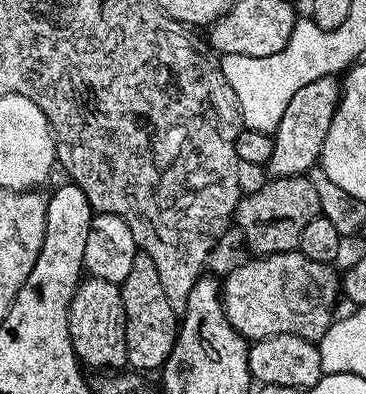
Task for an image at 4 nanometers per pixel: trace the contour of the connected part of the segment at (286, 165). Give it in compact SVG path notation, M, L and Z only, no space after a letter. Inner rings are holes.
M326 76L317 78L317 82L309 82L309 86L301 86L301 90L289 98L289 106L285 106L285 114L281 114L281 122L275 127L273 154L265 166L272 177L301 176L319 164L329 122L339 105L340 91L340 81L335 76Z

